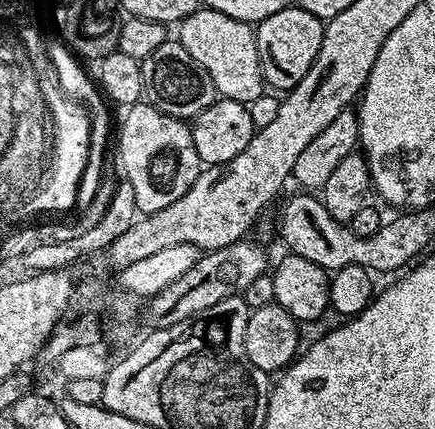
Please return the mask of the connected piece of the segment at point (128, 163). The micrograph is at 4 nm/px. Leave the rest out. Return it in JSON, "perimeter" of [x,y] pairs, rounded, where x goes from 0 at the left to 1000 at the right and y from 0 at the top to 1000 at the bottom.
{"perimeter":[[[331,238],[294,245],[290,261],[297,263],[278,289],[278,392],[287,399],[285,417],[297,420],[310,443],[317,497],[377,490],[382,480],[393,480],[393,471],[411,471],[411,462],[439,443],[448,415],[467,399],[462,371],[448,350],[444,301],[428,282],[375,266]]]}

